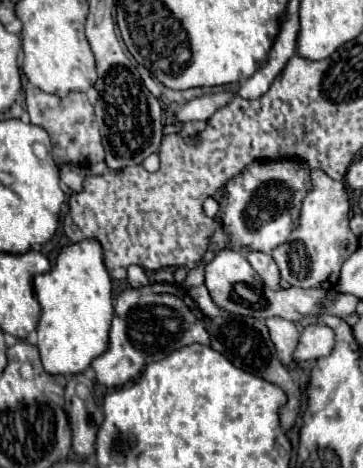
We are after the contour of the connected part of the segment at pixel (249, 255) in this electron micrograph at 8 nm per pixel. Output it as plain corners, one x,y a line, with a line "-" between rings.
246,251
246,259
250,261
250,265
254,267
254,271
260,275
260,279
264,281
266,287
278,291
282,289
280,285
280,271
278,265
274,263
274,259
266,253
258,253
258,251

